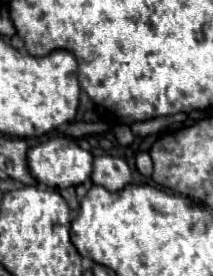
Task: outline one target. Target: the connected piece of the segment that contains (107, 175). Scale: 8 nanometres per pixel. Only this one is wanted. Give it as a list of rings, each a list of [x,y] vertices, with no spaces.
[[[105,154],[94,159],[90,179],[94,185],[106,187],[108,191],[120,191],[132,183],[132,172],[124,159]]]

